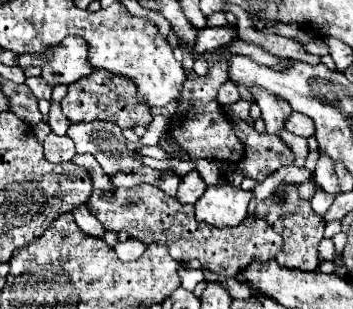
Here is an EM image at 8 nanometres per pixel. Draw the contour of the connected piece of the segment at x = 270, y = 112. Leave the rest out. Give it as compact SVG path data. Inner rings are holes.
M251 90L251 94L255 98L255 104L261 108L261 118L265 120L267 132L279 134L279 130L285 128L285 120L293 112L291 106L283 98L277 98L265 90Z

